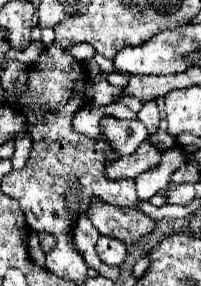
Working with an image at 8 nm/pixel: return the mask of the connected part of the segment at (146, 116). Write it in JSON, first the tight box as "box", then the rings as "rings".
{"box":[137,101,159,135],"rings":[[[147,101],[143,105],[143,109],[137,113],[137,117],[139,117],[139,121],[145,123],[149,135],[155,135],[157,133],[159,123],[157,123],[157,105],[155,105],[155,101]]]}

